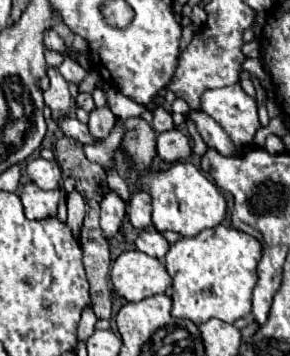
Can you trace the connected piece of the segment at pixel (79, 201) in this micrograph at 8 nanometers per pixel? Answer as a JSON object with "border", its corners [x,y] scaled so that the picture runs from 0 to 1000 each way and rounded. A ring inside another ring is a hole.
{"border":[[[248,531],[228,553],[228,570],[234,570],[234,638],[248,643],[248,654],[269,666],[276,654],[276,638],[283,638],[283,621],[297,610],[297,593],[310,587],[310,576],[297,570],[297,553],[283,542],[269,542],[269,531]]]}

